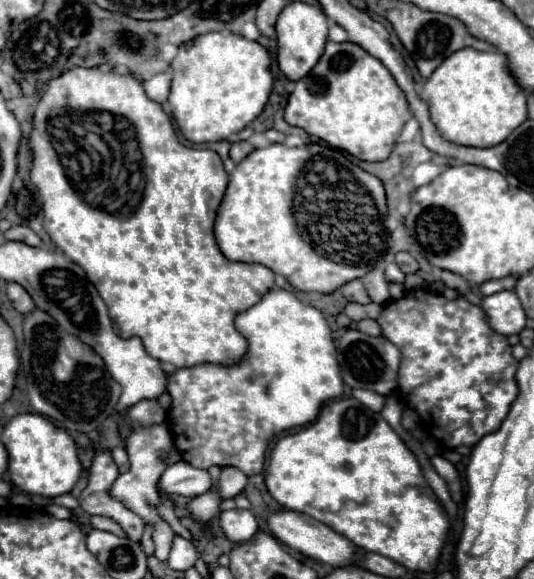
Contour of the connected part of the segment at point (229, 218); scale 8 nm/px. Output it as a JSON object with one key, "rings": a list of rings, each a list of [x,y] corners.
{"rings":[[[272,144],[250,152],[230,174],[226,194],[218,206],[214,236],[228,260],[258,262],[284,276],[294,290],[330,294],[342,284],[366,276],[386,254],[384,212],[382,182],[352,164],[346,152],[324,144],[310,144],[310,148]]]}

